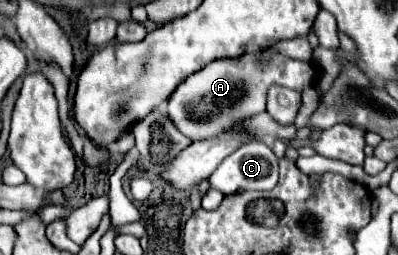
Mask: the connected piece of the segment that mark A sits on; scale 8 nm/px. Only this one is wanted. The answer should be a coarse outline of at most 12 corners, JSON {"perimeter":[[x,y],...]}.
{"perimeter":[[264,51],[216,59],[166,111],[192,141],[266,111],[274,83],[302,91],[312,63]]}

